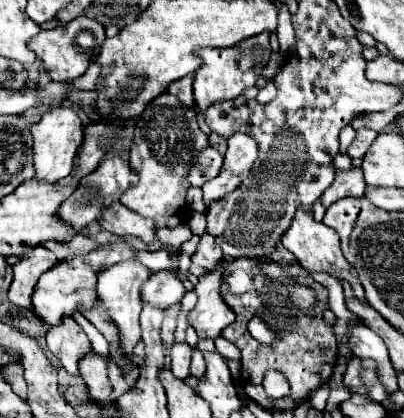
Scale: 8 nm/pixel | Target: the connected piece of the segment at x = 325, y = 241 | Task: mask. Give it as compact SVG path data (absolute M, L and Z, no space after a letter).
M301 208L295 212L289 230L281 236L281 244L297 258L297 262L299 262L303 268L317 270L317 272L329 272L329 274L333 274L333 276L339 278L339 280L347 280L347 282L351 284L355 296L357 296L359 300L365 300L361 282L359 282L355 270L351 268L351 264L345 260L341 248L339 248L339 236L337 236L337 232L331 230L331 228L327 228L323 222L315 222L315 218L313 218L311 212L301 210Z

